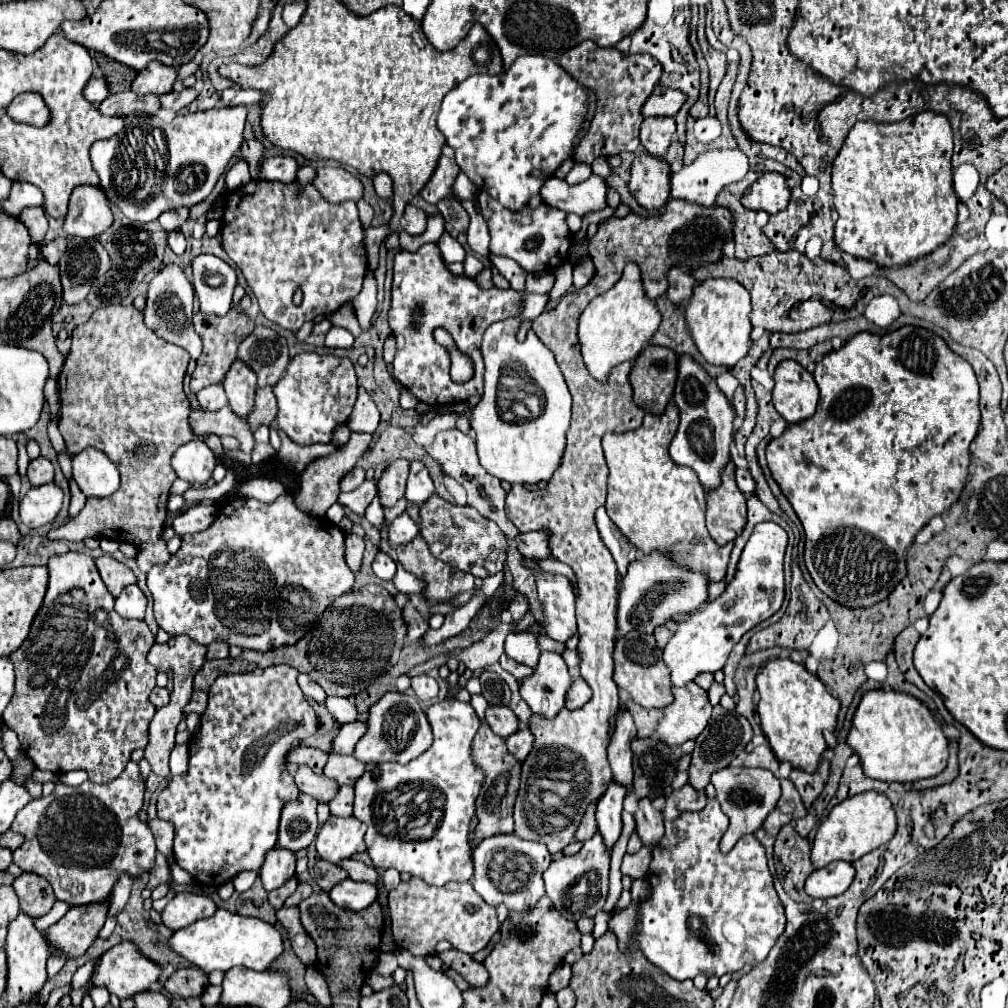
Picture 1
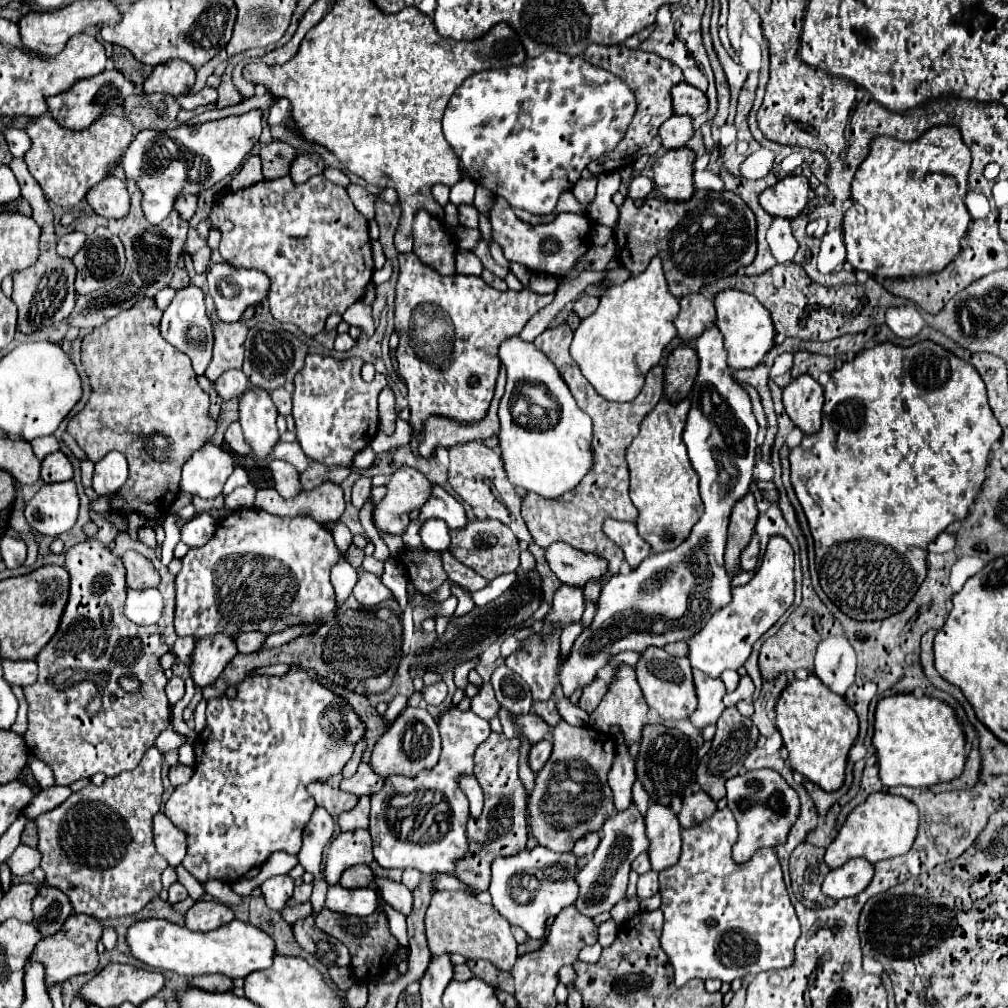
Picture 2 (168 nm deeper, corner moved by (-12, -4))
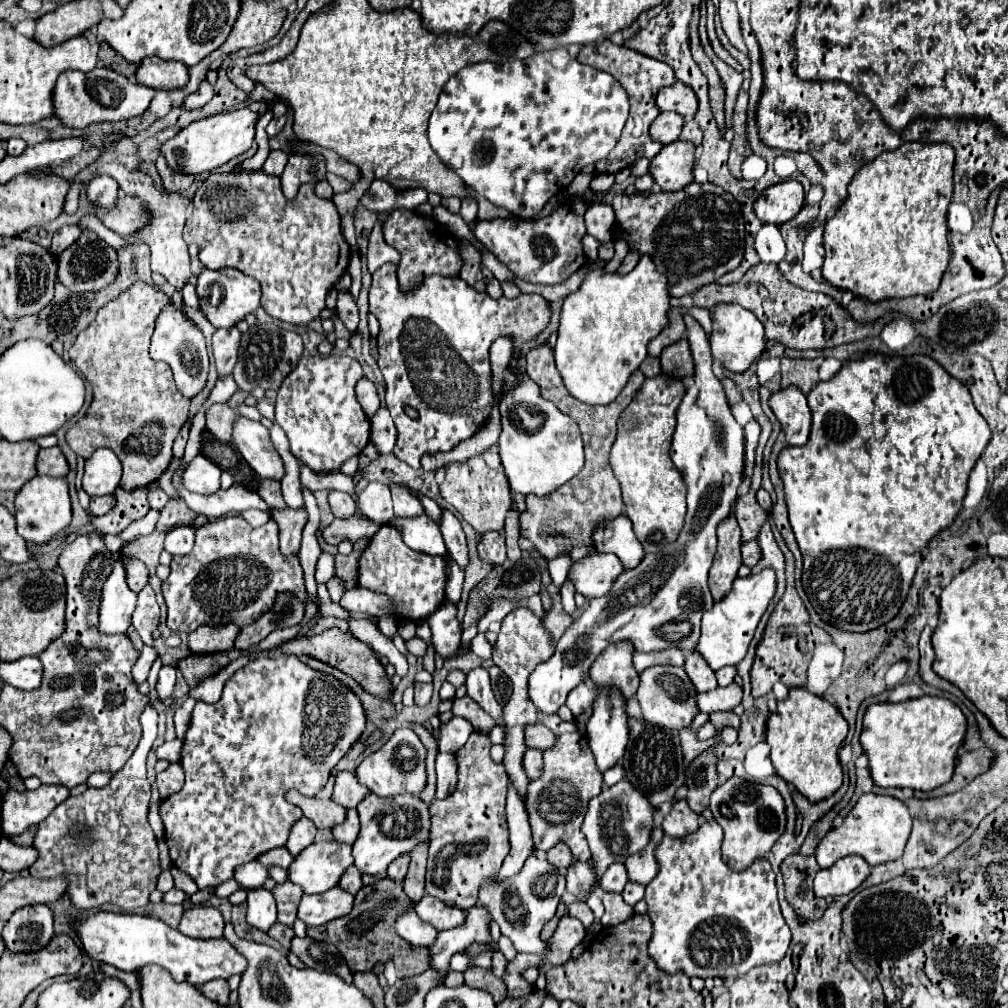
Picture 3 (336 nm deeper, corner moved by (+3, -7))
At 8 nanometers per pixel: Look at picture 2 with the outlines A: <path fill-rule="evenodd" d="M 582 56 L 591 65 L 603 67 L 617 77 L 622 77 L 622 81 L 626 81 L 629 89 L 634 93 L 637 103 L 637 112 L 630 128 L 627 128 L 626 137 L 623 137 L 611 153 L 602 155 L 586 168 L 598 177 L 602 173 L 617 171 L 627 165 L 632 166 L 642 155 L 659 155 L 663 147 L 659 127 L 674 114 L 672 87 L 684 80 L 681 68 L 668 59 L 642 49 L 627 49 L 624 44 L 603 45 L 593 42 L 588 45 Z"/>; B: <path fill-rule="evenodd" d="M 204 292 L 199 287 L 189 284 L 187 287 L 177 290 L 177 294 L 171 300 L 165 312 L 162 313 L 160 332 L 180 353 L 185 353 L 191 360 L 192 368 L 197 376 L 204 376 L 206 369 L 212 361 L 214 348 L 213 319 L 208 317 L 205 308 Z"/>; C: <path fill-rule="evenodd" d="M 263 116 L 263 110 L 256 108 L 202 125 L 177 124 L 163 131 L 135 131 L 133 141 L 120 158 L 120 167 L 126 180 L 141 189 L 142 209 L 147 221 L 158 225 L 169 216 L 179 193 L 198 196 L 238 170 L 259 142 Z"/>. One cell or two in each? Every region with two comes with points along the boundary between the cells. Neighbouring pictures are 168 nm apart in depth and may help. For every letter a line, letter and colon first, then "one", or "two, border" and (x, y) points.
A: one
B: one
C: one

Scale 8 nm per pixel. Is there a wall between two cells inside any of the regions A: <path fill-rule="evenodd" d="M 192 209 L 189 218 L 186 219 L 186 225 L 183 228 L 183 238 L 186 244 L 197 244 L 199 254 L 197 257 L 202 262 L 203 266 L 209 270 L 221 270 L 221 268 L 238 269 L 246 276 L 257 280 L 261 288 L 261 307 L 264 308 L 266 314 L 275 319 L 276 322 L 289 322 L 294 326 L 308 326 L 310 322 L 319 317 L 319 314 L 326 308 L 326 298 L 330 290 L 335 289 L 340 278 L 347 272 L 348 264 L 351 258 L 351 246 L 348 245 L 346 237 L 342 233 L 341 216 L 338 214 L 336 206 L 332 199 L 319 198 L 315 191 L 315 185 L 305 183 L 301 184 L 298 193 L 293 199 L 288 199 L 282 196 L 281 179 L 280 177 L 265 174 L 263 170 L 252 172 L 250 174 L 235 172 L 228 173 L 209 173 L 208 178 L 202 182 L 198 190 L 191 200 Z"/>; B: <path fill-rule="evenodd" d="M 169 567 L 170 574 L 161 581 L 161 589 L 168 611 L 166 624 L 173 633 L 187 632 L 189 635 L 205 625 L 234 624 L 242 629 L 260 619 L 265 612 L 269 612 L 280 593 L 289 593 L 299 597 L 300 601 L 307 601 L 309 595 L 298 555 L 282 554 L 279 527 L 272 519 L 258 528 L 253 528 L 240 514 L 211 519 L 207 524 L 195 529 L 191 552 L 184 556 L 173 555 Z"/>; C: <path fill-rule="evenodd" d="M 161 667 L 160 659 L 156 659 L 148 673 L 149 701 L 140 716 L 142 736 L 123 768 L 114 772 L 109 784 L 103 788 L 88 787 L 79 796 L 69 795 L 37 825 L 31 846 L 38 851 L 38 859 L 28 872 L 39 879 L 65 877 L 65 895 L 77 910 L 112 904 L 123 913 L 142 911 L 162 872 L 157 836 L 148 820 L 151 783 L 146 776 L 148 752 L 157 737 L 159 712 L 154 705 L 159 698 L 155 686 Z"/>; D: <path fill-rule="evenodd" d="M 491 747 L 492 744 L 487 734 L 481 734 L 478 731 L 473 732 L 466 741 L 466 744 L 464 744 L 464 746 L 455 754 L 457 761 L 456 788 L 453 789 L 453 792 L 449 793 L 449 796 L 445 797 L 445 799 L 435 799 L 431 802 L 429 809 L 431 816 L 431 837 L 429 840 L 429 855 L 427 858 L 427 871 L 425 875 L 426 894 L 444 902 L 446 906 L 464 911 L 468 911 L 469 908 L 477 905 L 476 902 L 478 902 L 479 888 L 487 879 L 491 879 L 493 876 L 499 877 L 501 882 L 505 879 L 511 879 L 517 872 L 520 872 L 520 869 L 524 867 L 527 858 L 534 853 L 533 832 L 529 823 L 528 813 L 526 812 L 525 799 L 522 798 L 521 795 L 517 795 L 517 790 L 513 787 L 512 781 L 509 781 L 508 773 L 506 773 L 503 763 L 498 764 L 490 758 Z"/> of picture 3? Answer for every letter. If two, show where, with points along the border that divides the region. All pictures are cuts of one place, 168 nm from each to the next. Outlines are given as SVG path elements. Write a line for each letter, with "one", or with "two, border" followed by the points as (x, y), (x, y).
A: one
B: one
C: one
D: two, border (508, 780), (504, 810), (508, 830), (509, 851), (501, 863), (497, 875)

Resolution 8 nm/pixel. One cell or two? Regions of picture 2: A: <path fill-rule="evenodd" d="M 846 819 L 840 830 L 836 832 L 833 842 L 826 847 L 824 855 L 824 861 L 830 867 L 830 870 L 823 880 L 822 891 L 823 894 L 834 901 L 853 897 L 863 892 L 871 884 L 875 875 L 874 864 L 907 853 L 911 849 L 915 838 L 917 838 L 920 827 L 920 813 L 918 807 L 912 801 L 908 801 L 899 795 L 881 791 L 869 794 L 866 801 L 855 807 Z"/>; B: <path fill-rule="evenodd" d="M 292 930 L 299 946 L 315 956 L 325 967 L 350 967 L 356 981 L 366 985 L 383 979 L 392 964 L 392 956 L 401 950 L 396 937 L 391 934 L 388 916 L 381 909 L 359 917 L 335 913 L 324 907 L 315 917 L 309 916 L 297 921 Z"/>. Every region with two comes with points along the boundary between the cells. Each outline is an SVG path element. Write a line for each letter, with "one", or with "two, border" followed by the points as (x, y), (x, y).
A: two, border (873, 864), (862, 856), (855, 856), (830, 870)
B: two, border (314, 917), (314, 923), (319, 928), (340, 940), (348, 949), (350, 966)

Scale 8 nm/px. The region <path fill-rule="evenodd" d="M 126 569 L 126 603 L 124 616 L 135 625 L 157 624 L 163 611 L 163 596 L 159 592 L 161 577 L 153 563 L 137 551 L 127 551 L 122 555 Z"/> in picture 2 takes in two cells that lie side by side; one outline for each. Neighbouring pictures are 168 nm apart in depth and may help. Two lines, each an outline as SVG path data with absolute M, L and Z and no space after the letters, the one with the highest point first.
M132 550L122 555L122 561L128 588L142 590L159 587L161 577L150 559Z
M128 588L124 616L135 625L155 625L162 616L163 602L163 596L158 588L142 590Z

